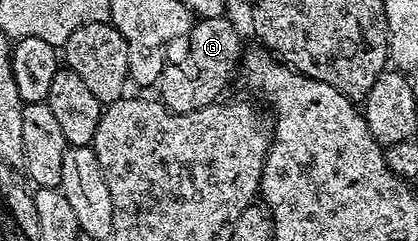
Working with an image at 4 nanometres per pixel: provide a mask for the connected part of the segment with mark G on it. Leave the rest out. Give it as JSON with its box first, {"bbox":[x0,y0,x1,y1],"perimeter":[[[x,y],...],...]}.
{"bbox":[158,16,242,114],"perimeter":[[[217,16],[214,18],[200,18],[193,21],[187,35],[188,51],[184,54],[181,62],[175,60],[169,61],[164,70],[160,73],[158,83],[159,101],[163,102],[167,110],[173,110],[175,114],[182,112],[194,112],[198,108],[206,108],[212,102],[221,97],[220,94],[232,78],[232,73],[237,73],[238,63],[242,58],[242,49],[240,50],[240,34],[227,22],[227,17]]]}

